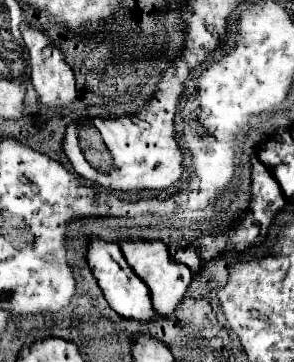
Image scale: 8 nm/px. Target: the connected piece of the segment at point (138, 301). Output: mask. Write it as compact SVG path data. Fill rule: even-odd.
M93 236L87 242L87 258L85 258L93 278L97 278L99 288L103 290L105 300L109 302L109 306L123 318L137 318L137 320L151 320L155 310L151 304L151 296L147 286L143 284L143 280L137 278L137 274L131 270L131 266L127 266L127 260L123 258L123 252L119 248L119 244L115 242L103 242L101 238Z

